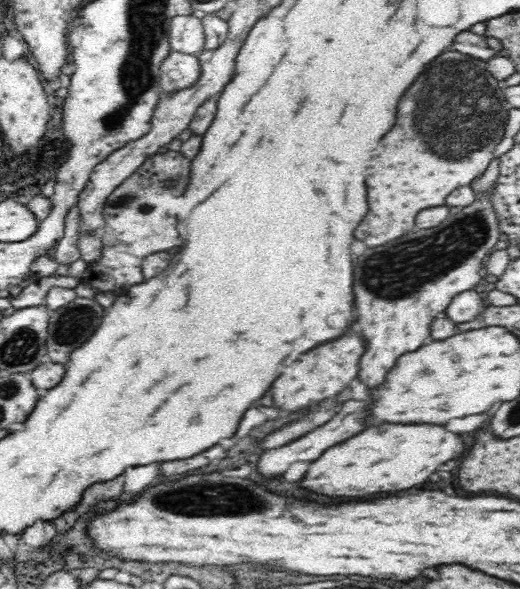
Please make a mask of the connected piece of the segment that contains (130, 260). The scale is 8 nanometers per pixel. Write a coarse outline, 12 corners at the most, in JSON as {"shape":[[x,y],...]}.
{"shape":[[152,154],[102,210],[99,292],[145,282],[144,258],[181,244],[192,159]]}

